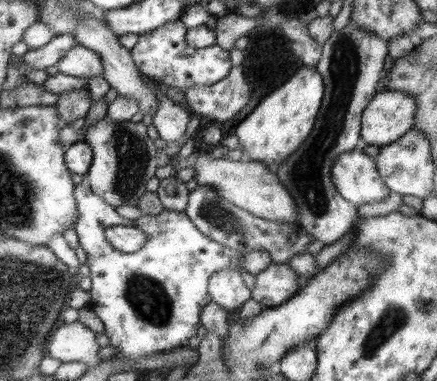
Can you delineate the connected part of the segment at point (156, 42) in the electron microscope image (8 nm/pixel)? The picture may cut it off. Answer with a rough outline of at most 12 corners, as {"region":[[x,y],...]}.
{"region":[[190,19],[140,35],[142,75],[177,92],[216,84],[232,68],[217,45],[186,45]]}

